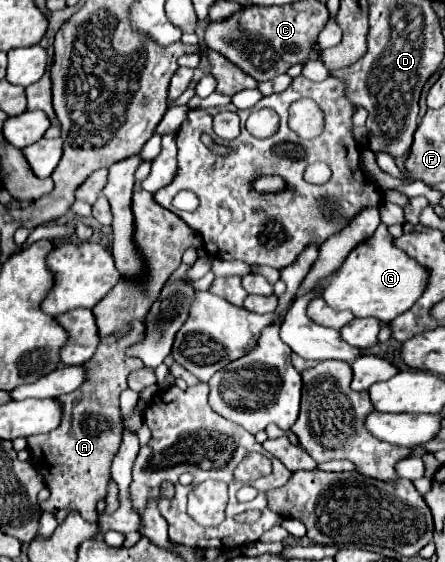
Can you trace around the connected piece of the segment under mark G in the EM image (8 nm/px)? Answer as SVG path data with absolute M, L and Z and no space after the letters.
M384 223L378 225L376 233L368 237L368 241L362 241L348 253L344 263L332 271L328 277L322 277L318 287L322 287L322 299L336 311L352 311L356 317L376 317L382 323L392 321L406 309L410 309L416 303L416 297L422 295L424 285L428 281L428 271L422 265L416 265L414 259L410 259L404 251L396 249L392 245L392 235L386 231Z

